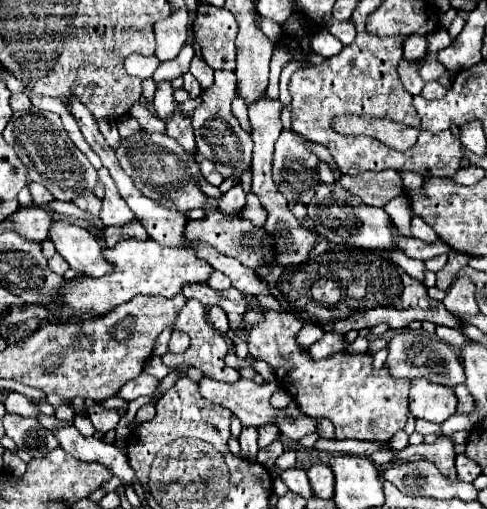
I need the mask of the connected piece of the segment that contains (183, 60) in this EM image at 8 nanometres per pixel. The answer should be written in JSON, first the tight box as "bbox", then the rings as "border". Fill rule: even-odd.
{"bbox":[153,43,195,83],"border":[[[187,43],[175,59],[165,61],[165,63],[161,63],[161,65],[157,67],[157,71],[153,73],[153,81],[155,81],[155,83],[161,83],[161,81],[171,81],[171,79],[175,79],[175,77],[181,77],[183,73],[189,71],[189,63],[191,63],[193,57],[195,57],[195,51],[193,51],[193,47]]]}

